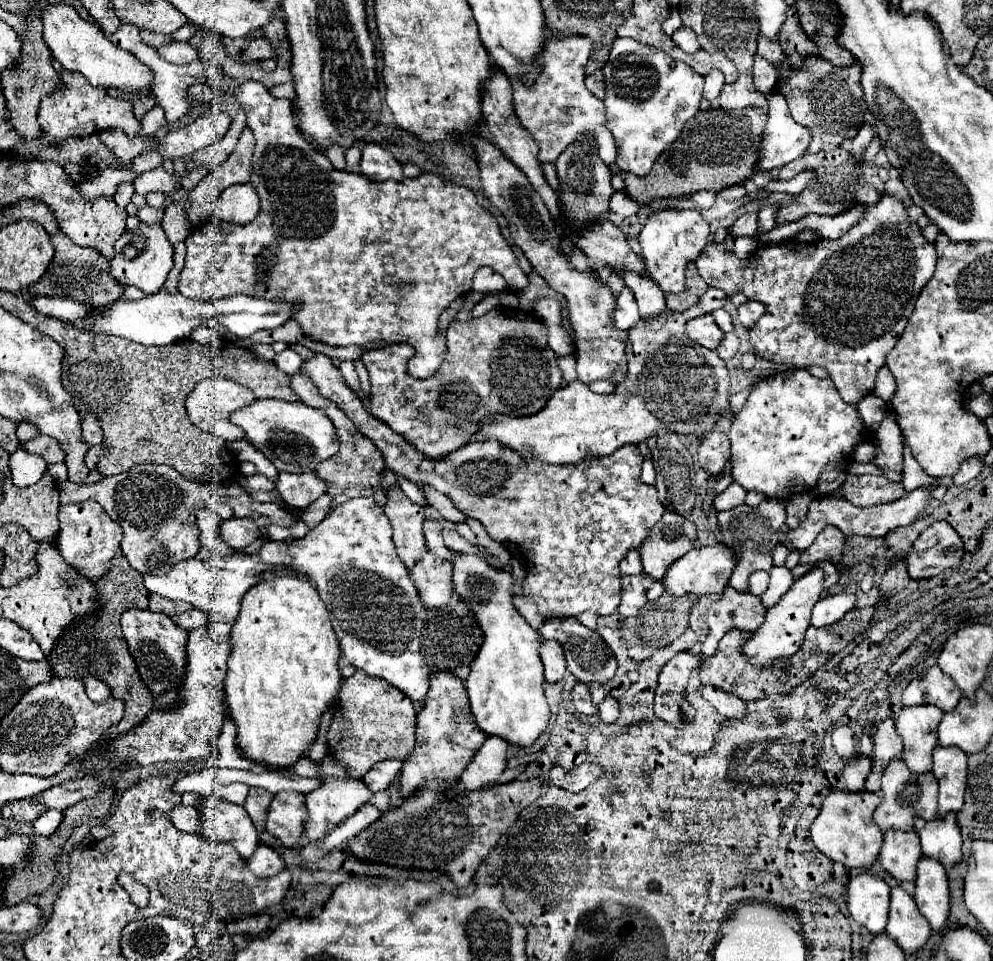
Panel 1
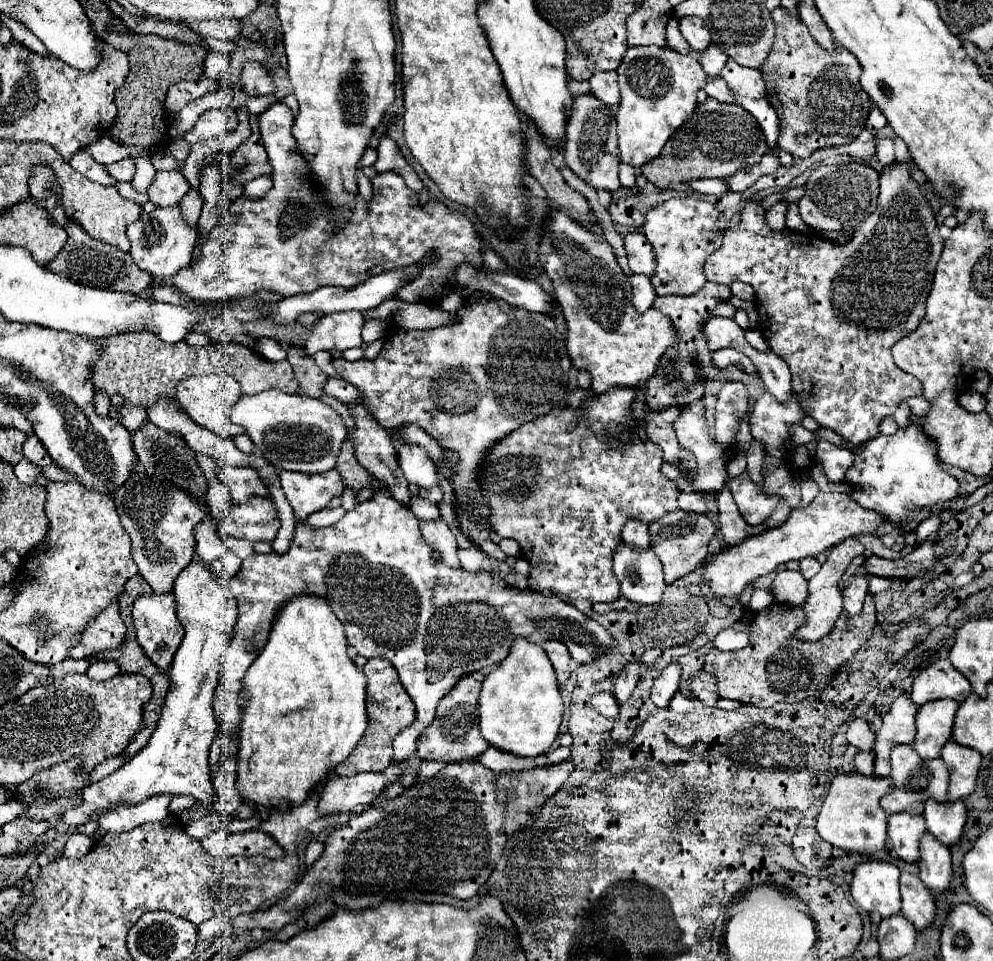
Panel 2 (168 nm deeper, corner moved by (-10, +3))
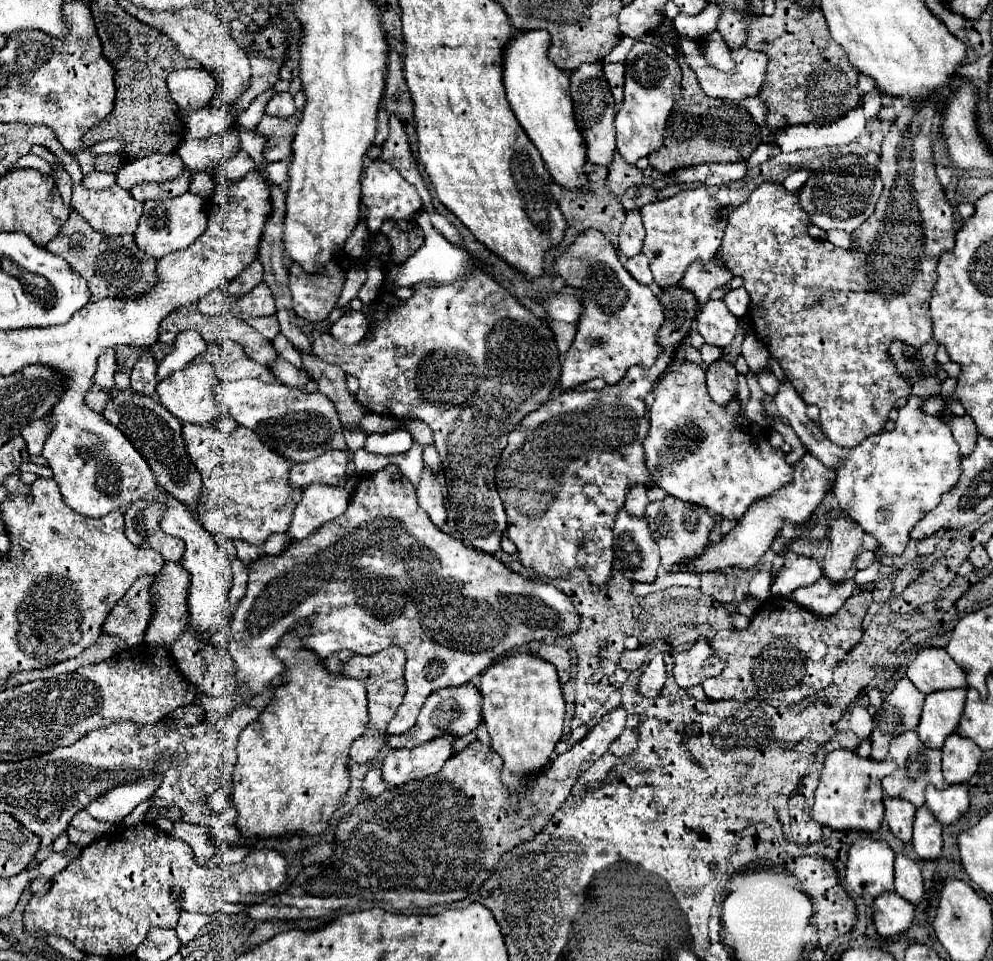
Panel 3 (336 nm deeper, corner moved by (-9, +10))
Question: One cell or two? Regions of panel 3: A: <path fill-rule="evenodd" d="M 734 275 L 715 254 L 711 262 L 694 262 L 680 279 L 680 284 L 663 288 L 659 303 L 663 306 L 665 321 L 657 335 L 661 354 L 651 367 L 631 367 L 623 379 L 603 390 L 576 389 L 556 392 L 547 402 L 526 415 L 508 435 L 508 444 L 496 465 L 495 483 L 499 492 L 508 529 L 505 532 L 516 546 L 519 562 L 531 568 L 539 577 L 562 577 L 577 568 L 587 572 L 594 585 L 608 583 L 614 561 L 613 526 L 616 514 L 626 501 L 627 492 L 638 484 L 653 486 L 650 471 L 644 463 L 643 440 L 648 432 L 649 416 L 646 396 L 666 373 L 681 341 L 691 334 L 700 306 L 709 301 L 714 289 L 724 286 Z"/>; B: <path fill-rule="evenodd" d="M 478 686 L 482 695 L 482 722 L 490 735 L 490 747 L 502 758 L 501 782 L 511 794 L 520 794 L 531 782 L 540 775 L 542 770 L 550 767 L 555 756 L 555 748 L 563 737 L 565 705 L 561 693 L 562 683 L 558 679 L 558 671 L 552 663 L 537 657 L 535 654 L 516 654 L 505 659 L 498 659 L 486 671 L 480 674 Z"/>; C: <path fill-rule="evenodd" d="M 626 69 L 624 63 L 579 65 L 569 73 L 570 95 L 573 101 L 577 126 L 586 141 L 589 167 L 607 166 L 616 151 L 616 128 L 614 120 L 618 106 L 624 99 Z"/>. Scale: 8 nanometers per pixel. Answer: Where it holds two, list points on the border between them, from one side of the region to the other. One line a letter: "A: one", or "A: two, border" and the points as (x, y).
A: two, border (679, 286), (687, 289), (700, 305)
B: one
C: two, border (602, 64), (602, 73), (617, 106)

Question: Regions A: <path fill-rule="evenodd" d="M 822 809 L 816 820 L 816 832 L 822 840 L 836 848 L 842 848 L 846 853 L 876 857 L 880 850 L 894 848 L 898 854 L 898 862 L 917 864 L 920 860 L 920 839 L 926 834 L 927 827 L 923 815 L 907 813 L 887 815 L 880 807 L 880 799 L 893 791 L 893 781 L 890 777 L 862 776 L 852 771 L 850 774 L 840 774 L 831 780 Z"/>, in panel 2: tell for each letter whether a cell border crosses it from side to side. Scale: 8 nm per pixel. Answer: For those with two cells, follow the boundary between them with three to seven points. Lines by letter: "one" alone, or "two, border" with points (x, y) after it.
A: two, border (888, 815), (886, 819), (888, 845)

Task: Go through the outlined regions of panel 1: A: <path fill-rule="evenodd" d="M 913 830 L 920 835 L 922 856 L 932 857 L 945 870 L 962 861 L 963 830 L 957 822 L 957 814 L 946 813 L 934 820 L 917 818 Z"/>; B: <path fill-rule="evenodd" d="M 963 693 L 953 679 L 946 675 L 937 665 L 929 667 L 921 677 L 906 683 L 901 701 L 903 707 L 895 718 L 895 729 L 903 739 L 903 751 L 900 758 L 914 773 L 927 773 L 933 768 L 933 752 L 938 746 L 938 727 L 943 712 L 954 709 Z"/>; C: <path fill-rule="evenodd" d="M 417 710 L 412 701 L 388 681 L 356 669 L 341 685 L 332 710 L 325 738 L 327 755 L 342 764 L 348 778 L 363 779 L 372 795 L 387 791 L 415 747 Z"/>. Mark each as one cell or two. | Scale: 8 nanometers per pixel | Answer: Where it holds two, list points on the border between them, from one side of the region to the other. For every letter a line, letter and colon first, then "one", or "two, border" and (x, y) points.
A: one
B: two, border (903, 706), (927, 703), (933, 704), (943, 711)
C: two, border (403, 760), (401, 758), (383, 758), (376, 762), (363, 775), (363, 778)

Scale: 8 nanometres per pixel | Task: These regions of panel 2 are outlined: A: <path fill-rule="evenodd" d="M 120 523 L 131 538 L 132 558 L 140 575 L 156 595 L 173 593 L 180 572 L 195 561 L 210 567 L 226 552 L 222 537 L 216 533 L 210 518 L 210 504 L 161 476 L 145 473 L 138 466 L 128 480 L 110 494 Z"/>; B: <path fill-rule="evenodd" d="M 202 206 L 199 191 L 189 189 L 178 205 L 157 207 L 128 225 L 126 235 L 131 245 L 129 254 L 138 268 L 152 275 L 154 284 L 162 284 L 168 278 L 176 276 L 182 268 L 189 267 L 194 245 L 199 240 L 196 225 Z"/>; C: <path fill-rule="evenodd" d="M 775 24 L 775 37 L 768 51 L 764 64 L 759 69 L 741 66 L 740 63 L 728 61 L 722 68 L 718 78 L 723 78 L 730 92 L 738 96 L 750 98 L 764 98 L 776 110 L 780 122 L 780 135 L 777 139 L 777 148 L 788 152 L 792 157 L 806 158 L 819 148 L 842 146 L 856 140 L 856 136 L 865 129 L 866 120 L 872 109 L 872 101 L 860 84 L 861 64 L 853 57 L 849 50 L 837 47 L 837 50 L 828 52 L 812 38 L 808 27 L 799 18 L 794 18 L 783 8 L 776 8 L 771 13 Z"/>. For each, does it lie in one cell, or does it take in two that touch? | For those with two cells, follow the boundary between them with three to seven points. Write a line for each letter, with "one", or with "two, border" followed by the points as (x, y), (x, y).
A: two, border (209, 517), (206, 516), (193, 529), (195, 539), (193, 560)
B: two, border (178, 205), (182, 218), (188, 224), (195, 226)
C: two, border (759, 68), (764, 80), (765, 96)

